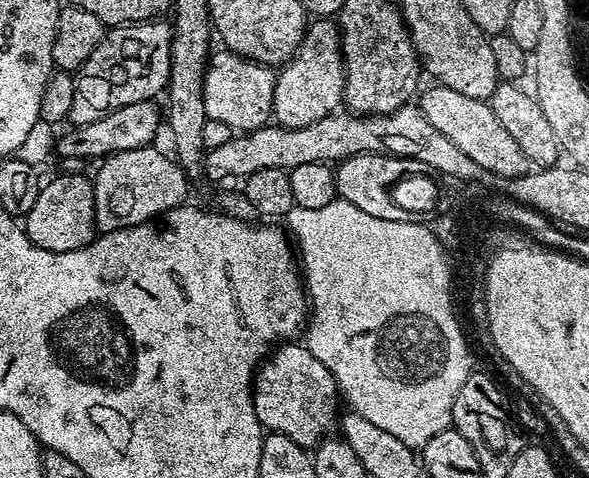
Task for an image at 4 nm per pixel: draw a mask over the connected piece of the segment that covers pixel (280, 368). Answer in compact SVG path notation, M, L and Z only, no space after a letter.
M297 343L278 344L261 362L253 379L253 406L262 430L287 435L309 451L321 444L338 420L339 388L331 370L308 347L293 344Z

